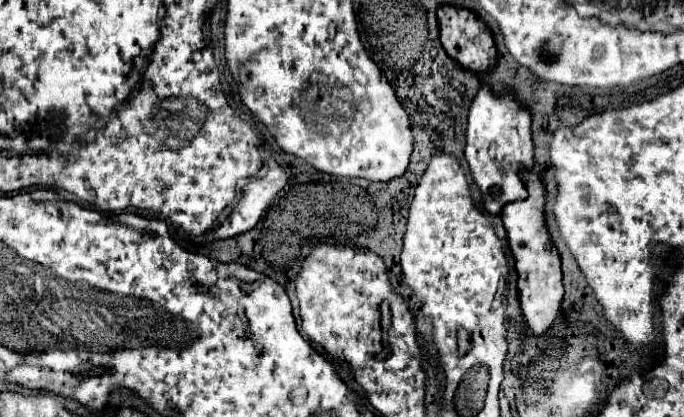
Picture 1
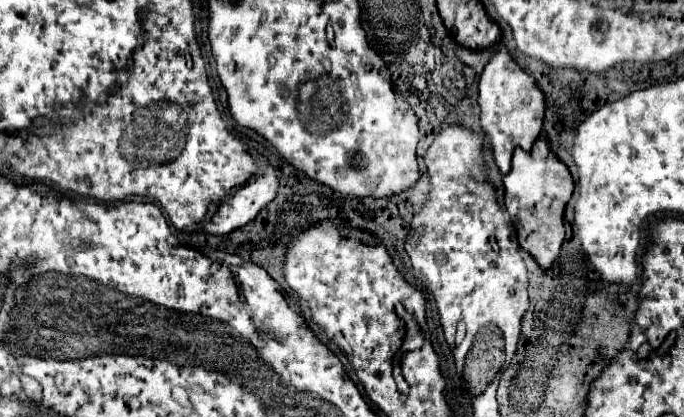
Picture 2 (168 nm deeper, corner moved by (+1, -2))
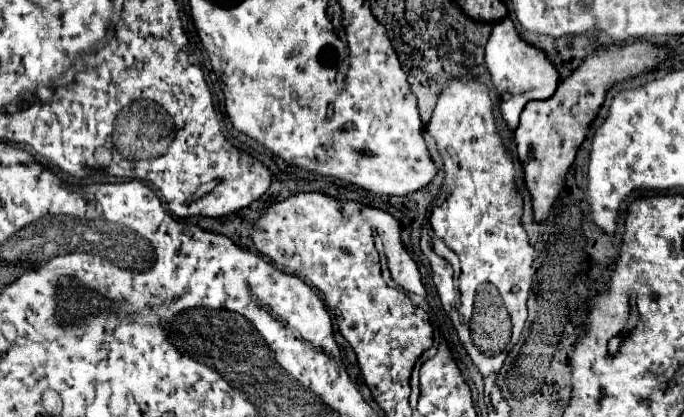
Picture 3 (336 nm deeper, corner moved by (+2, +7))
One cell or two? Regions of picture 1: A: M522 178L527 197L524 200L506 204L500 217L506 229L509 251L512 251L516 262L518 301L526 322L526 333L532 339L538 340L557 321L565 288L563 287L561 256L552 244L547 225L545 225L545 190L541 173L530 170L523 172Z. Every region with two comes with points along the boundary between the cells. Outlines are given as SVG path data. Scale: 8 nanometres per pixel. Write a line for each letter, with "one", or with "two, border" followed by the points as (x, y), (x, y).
A: one

